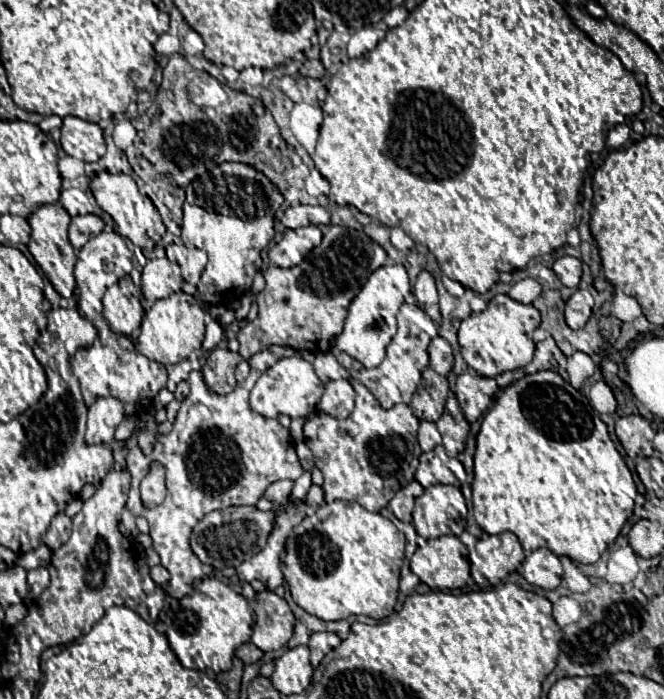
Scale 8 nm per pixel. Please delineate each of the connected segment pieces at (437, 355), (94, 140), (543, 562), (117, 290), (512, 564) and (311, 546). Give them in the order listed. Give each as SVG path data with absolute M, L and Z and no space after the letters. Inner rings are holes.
M436 336L436 338L430 342L430 346L428 346L428 354L430 354L430 368L432 368L432 370L436 370L436 372L442 374L442 376L446 376L446 374L452 370L452 366L454 366L454 356L452 356L450 344L448 344L444 338Z
M66 116L62 118L60 130L62 130L60 138L62 150L72 158L84 162L96 162L106 154L106 144L98 124L92 124L76 116Z
M538 548L526 556L522 564L522 576L526 578L526 582L538 588L554 590L562 582L562 564L558 556L548 548Z
M130 276L110 286L102 298L102 304L104 304L104 318L110 324L112 332L130 336L140 326L144 310L140 304L140 292Z
M464 531L459 538L471 550L468 554L470 572L481 590L500 584L510 572L518 570L524 560L524 550L518 538L510 532L496 536L482 534L482 538L478 539ZM470 537L475 539L473 547L470 547Z
M328 502L322 504L312 516L304 518L286 540L286 558L282 572L290 586L294 602L308 614L314 614L326 622L344 620L348 616L370 616L376 620L388 618L394 612L398 596L400 566L404 560L404 534L382 514L364 510L358 502Z

